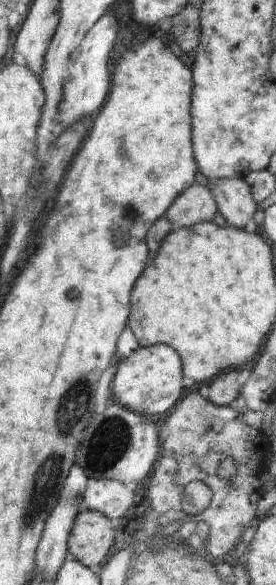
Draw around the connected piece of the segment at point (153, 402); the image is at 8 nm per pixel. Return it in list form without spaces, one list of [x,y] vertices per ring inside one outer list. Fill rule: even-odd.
[[[165,344],[141,345],[118,362],[110,395],[121,406],[154,419],[156,415],[170,411],[183,397],[183,377],[182,359],[172,347]]]

